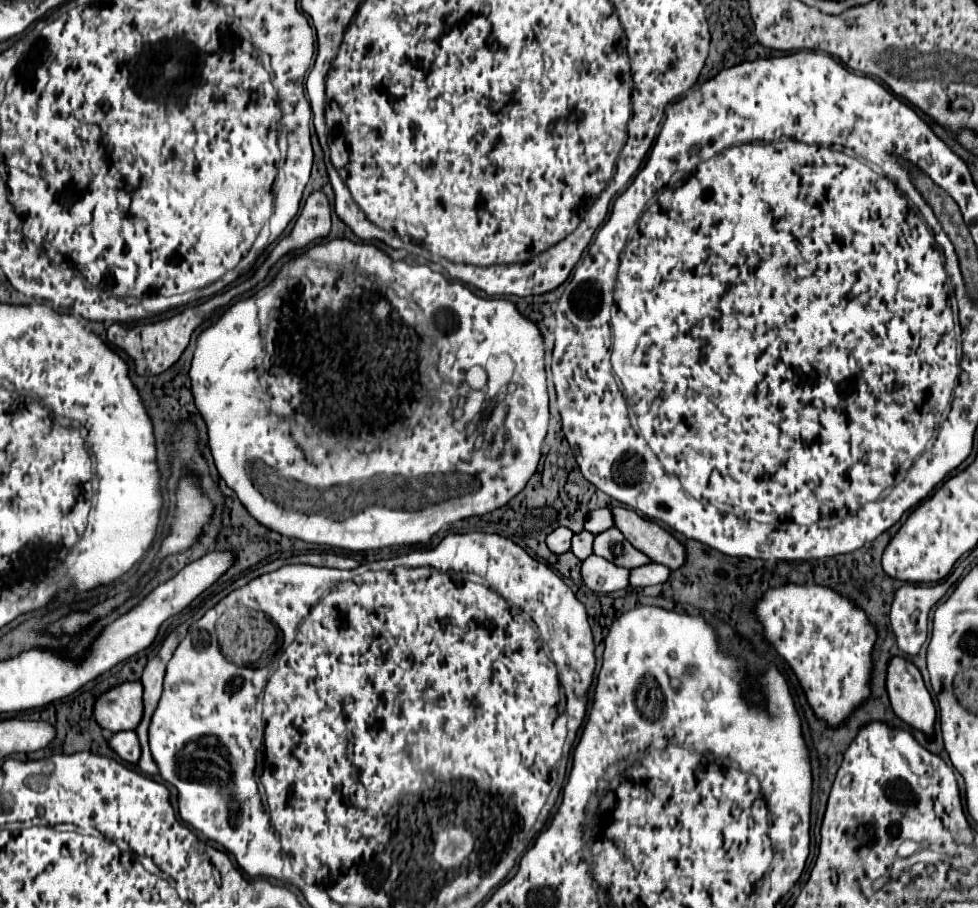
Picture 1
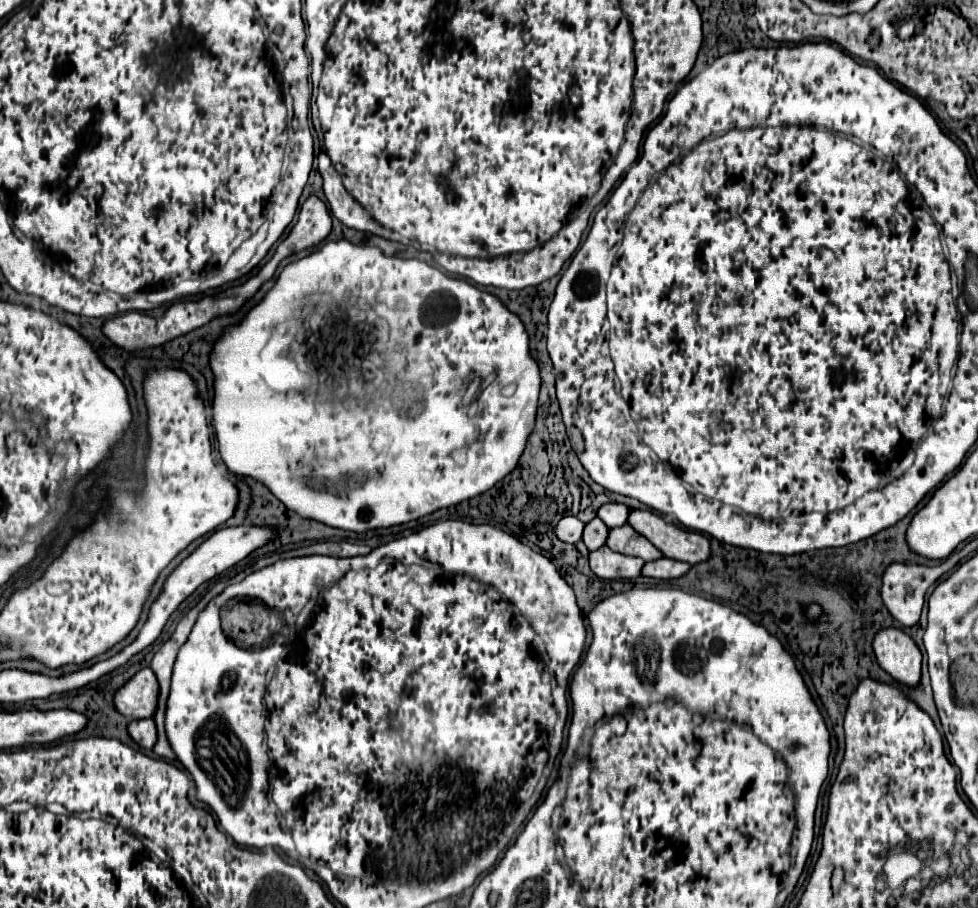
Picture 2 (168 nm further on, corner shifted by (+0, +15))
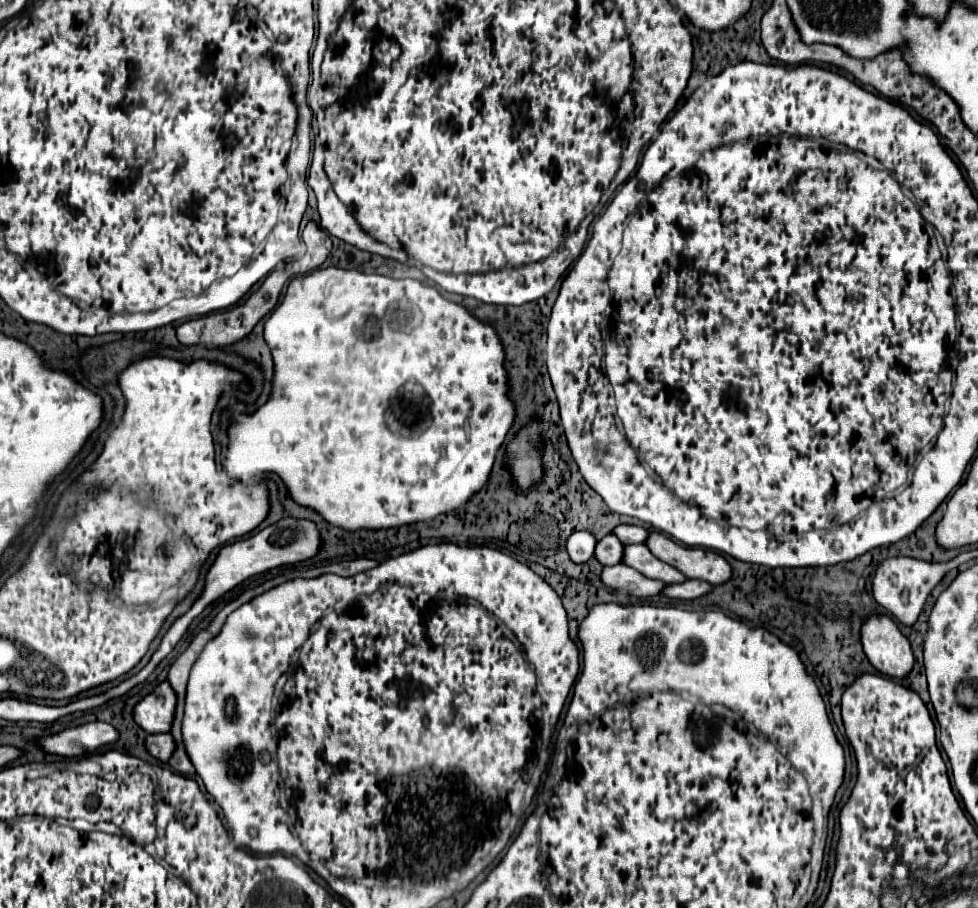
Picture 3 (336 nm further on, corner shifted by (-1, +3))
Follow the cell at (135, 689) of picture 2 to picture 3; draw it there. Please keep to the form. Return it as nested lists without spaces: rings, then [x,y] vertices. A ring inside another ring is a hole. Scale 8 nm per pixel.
[[[162,682],[152,694],[148,694],[134,708],[134,720],[148,734],[170,732],[176,708],[176,692],[168,682]]]

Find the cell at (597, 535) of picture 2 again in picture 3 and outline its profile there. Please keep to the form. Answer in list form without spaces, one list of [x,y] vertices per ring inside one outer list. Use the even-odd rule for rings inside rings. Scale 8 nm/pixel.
[[[608,534],[596,544],[596,554],[594,556],[598,558],[598,562],[602,566],[620,564],[622,556],[624,556],[624,544],[614,534]]]

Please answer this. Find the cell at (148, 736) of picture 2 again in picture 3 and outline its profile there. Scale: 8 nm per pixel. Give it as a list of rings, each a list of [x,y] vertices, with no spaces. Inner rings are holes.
[[[150,734],[150,736],[146,738],[146,748],[148,748],[148,752],[150,752],[154,758],[158,758],[158,760],[162,760],[162,762],[168,762],[176,746],[174,746],[172,734]]]

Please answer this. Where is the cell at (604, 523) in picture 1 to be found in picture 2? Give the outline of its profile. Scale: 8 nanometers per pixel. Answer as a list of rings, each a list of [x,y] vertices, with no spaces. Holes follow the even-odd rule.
[[[603,504],[599,510],[597,510],[597,516],[609,526],[609,528],[615,528],[615,526],[621,526],[627,522],[627,514],[629,514],[629,508],[625,504]]]

